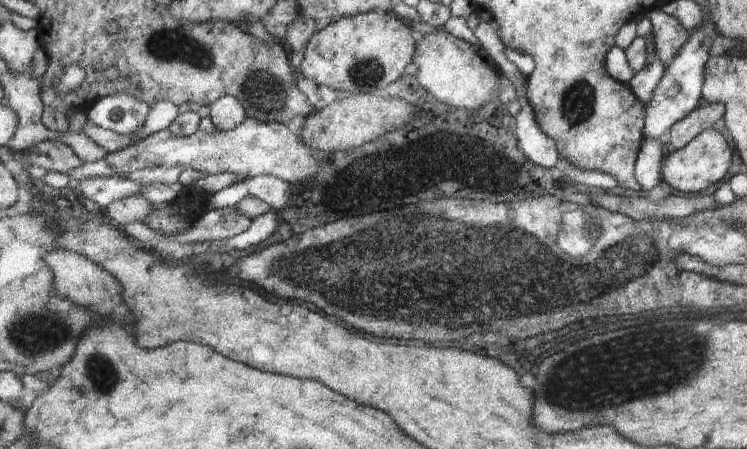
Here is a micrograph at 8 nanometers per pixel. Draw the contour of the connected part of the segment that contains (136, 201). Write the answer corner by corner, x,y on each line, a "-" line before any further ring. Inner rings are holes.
131,196
125,200
113,202
113,205
108,207
110,215
108,219
111,219
116,226
124,227
125,224
131,224
131,222
144,223
153,212
155,212
153,204
141,196

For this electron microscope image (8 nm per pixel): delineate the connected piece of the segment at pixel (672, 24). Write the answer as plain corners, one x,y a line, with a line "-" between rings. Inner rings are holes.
659,7
649,8
643,12
643,16
651,22
653,32
651,36
655,56
659,56
661,64
669,65
675,58
679,48
687,40
685,28
669,14
665,14

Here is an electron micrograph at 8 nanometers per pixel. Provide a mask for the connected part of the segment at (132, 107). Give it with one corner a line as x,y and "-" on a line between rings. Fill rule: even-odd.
117,92
97,100
87,114
94,124
123,136
143,127
150,112
151,105
135,98
135,94

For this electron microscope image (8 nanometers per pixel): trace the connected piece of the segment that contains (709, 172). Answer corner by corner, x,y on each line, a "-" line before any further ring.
706,129
682,148
669,153
662,162
661,176
665,184
675,191
697,195
697,192
717,184
725,176
730,163
731,152
721,134
713,129

